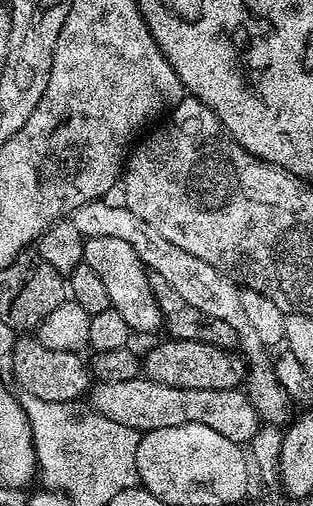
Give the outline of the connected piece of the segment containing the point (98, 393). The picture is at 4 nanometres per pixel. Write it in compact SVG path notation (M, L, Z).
M145 377L133 380L96 381L89 391L90 409L109 416L119 424L146 432L157 428L177 428L177 424L205 424L213 432L221 432L225 440L240 444L250 443L258 432L261 419L242 389L210 390L209 388L169 388Z

